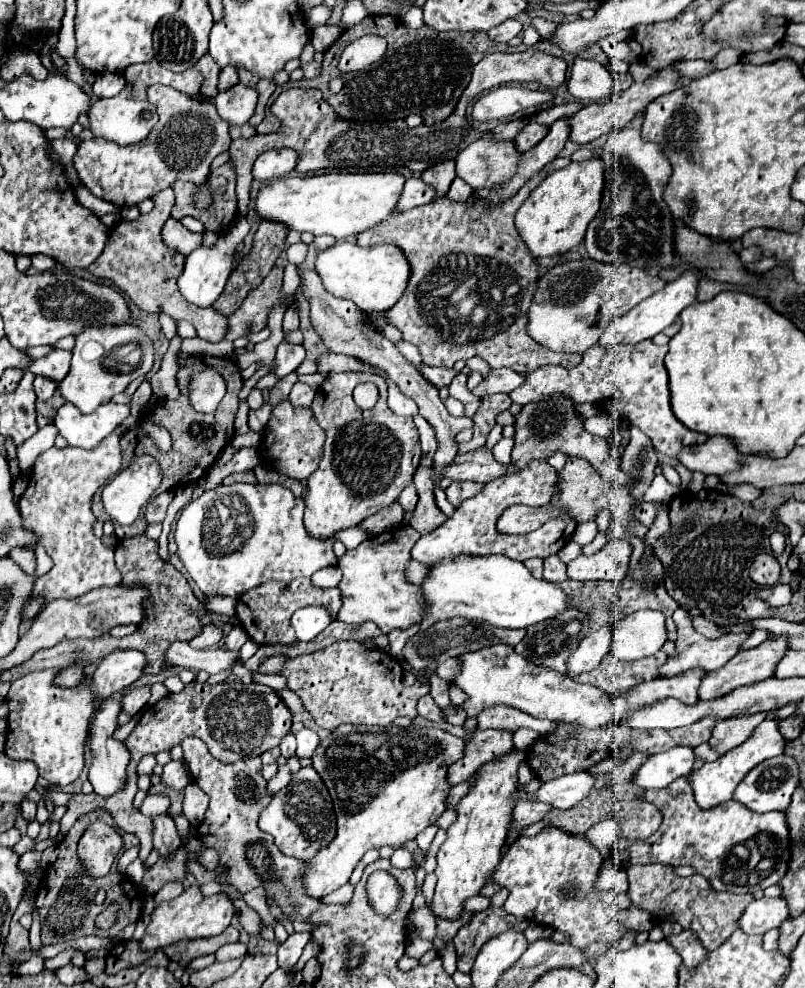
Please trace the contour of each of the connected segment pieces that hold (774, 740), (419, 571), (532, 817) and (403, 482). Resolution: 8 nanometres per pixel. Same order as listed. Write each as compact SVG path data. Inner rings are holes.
M765 719L761 725L757 725L757 729L753 731L753 735L741 743L739 747L727 751L723 757L719 757L717 761L711 761L711 763L705 763L699 771L691 773L689 781L693 785L693 791L695 791L695 801L699 803L699 807L703 809L709 809L713 805L719 805L727 799L733 797L737 785L741 783L741 779L755 767L759 765L761 761L769 759L769 757L777 757L785 751L785 747L789 745L789 739L785 739L779 731L779 719Z
M409 561L405 575L407 575L407 579L409 579L411 583L419 583L419 581L423 579L425 571L427 571L425 565L421 565L421 563L417 563L417 561Z
M525 801L525 803L521 803L521 805L515 809L511 823L513 823L517 829L519 829L519 827L527 827L527 825L531 825L531 823L541 821L543 815L546 815L552 808L550 804Z
M335 373L325 377L323 385L317 389L317 395L309 407L315 413L317 423L327 433L325 439L325 453L319 463L319 467L307 477L307 495L305 495L305 527L307 531L317 539L327 539L339 529L357 527L363 519L377 513L379 509L391 505L397 501L399 493L413 481L413 475L421 461L421 445L419 445L419 433L411 417L399 417L395 415L387 403L385 403L385 381L379 375L373 373ZM371 381L379 387L381 401L369 411L363 411L355 405L351 393L355 385Z

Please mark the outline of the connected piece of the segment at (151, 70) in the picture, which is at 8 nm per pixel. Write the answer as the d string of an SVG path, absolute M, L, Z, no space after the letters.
M149 61L149 63L141 63L141 65L129 65L129 69L123 71L123 77L127 81L125 89L111 97L111 99L99 99L91 105L89 109L89 121L91 121L91 131L95 137L103 137L107 141L113 141L117 145L133 145L143 141L153 125L157 123L157 111L155 107L147 101L147 87L153 84L171 85L183 93L197 93L201 87L201 73L197 75L197 71L189 69L181 73L174 73L164 67L161 67L157 61Z

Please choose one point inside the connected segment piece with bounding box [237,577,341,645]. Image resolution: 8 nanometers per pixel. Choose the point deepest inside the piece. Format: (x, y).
(264, 612)

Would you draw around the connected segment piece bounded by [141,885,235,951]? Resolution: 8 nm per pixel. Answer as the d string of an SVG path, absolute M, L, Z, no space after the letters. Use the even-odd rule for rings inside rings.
M191 885L177 899L173 899L169 903L161 903L153 911L151 923L149 923L149 927L141 939L141 947L155 951L155 949L161 949L161 947L171 945L175 941L181 941L181 939L197 939L197 937L219 935L229 927L233 913L235 913L235 907L233 907L229 895L225 895L221 891L221 893L215 893L211 897L205 897L201 893L201 887Z

